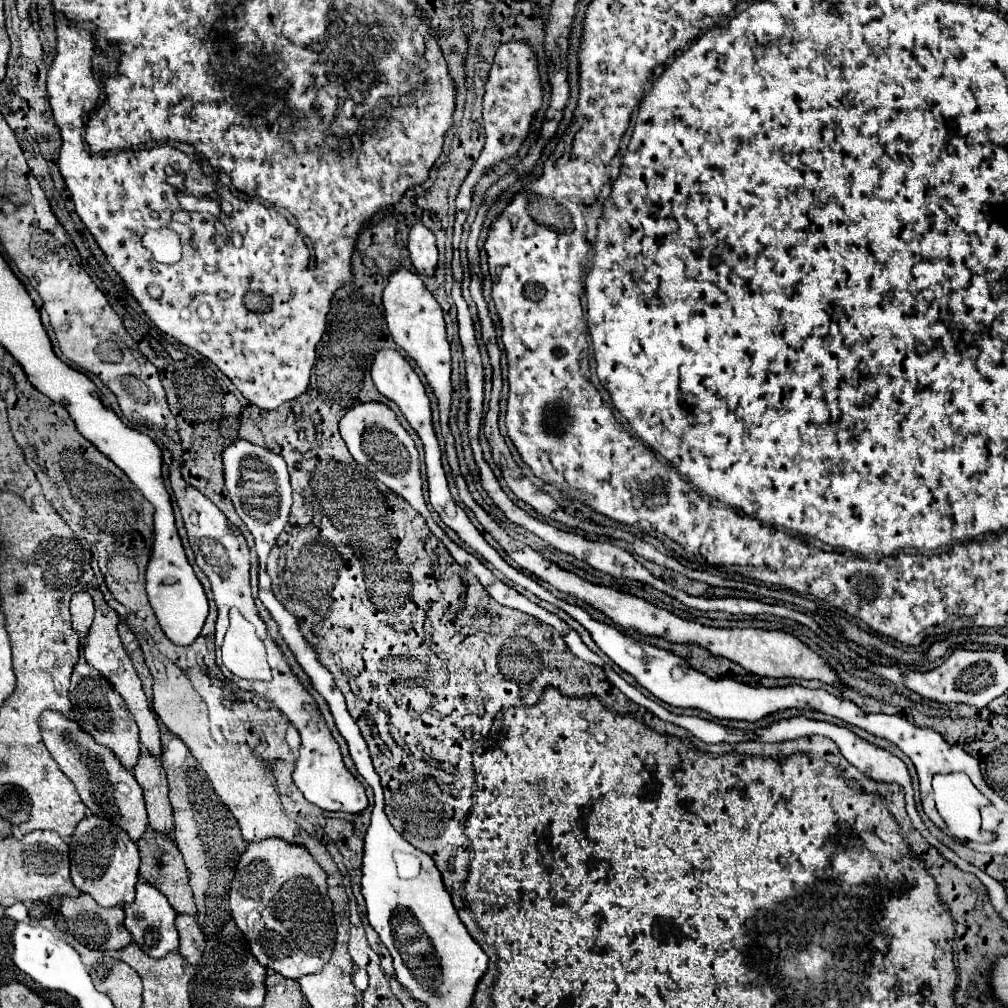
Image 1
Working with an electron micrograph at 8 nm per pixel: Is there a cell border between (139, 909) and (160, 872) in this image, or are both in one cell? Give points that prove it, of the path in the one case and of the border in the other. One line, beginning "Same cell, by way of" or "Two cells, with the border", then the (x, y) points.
Two cells, with the border (140, 878), (162, 892), (172, 905), (172, 908), (177, 912), (177, 915)

